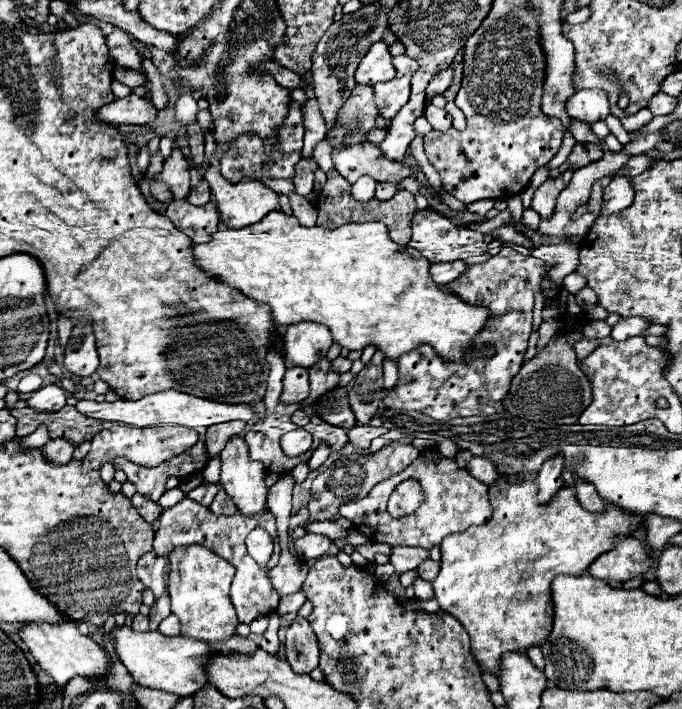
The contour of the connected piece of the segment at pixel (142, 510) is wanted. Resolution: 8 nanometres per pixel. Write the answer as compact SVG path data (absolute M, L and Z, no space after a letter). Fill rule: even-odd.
M139 492L133 494L131 502L133 502L133 506L139 510L139 514L141 514L149 524L153 524L153 522L159 518L159 514L161 514L161 506L159 506L157 502L149 500L147 496L139 494Z

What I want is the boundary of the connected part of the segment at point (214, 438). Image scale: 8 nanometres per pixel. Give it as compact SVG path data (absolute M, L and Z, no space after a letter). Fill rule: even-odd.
M239 420L209 426L207 428L207 440L205 440L209 456L217 456L223 450L223 446L227 444L227 440L233 436L239 436L243 430L245 430L245 422L239 422Z

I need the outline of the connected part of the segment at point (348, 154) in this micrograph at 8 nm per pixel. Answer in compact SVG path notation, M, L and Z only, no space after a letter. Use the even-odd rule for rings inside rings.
M371 142L349 146L333 152L333 164L337 172L351 184L363 174L377 182L399 182L411 172L403 172L403 162L389 162L381 156L379 148Z

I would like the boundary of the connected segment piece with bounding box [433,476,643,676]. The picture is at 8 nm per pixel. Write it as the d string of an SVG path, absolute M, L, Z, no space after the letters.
M499 476L489 492L493 504L491 520L483 526L471 526L461 534L451 534L443 538L441 544L441 572L433 582L435 598L441 610L449 610L471 638L471 654L479 664L481 672L499 674L501 656L505 652L525 652L531 646L539 646L547 640L553 624L553 606L549 584L557 574L583 574L587 566L611 550L615 536L627 536L633 524L633 530L641 524L641 516L623 512L615 506L605 506L603 512L587 512L575 498L575 490L565 486L561 488L547 504L537 502L537 484L521 482L509 484Z

